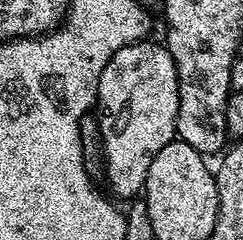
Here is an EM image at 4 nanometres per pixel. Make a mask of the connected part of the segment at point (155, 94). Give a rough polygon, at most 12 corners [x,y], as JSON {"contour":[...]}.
{"contour":[[143,39],[102,69],[96,100],[111,196],[143,194],[177,140],[170,51]]}

